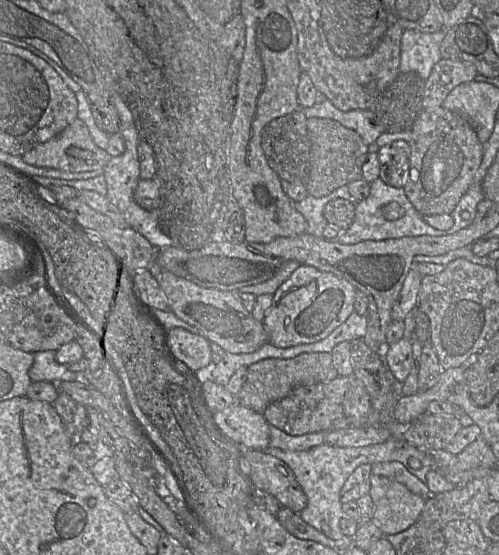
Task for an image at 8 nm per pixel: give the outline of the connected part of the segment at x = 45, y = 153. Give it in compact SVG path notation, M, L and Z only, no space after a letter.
M75 118L63 131L46 142L36 145L21 156L22 160L36 167L46 167L72 173L103 169L111 156L95 145L85 123Z

